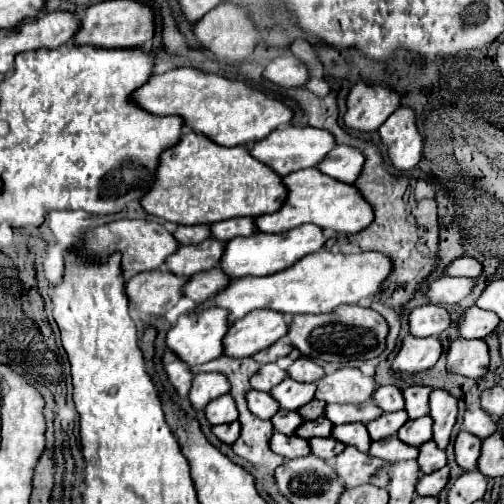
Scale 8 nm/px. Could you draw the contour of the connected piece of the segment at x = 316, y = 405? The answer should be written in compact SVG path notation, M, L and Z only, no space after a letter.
M314 399L314 401L306 403L302 409L298 409L298 413L300 413L306 421L312 421L312 419L318 419L318 417L322 417L322 415L324 415L324 407L326 407L326 403L324 403L324 401Z

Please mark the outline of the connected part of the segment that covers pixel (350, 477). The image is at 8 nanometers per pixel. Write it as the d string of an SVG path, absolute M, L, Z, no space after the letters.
M346 447L338 457L334 457L332 465L346 487L362 483L386 487L390 483L390 463L376 459L370 453L362 453L354 447Z

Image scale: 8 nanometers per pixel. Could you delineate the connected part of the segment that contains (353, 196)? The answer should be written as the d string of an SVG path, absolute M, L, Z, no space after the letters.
M300 169L284 177L286 187L290 189L286 197L286 205L278 213L258 217L258 231L264 233L284 233L304 223L320 225L322 229L330 229L336 233L358 233L366 229L374 221L372 205L362 197L360 189L350 183L342 183L330 175L324 175L320 169Z

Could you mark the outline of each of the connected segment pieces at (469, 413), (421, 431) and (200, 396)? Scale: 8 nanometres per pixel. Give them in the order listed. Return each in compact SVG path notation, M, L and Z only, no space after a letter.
M470 405L464 413L462 429L468 431L468 433L474 433L480 439L484 439L498 429L498 421L490 413L486 413L480 405Z
M424 415L424 417L418 417L418 419L412 419L412 421L406 421L406 425L402 425L402 429L398 429L398 437L402 441L406 441L408 445L422 445L426 441L432 439L432 425L434 425L434 419Z
M196 373L190 389L190 401L196 409L202 409L212 399L228 391L230 391L230 381L224 373Z

